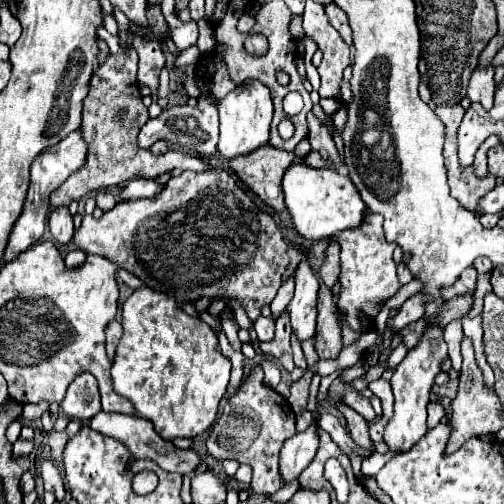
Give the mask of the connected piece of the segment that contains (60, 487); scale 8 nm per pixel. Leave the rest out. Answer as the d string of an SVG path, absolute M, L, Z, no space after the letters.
M44 459L42 461L42 467L40 467L40 477L44 481L44 489L46 491L52 491L56 495L58 501L64 501L64 481L60 477L60 471L56 467L56 463L52 459Z

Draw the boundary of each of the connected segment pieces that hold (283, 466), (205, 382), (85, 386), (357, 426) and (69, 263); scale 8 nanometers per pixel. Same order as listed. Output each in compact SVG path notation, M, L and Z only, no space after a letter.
M318 411L312 413L314 421L306 431L294 435L288 439L282 447L280 453L280 471L282 479L290 483L292 479L300 477L300 473L308 467L308 463L314 459L316 449L318 449L318 433L316 433L316 423L318 423Z
M150 287L136 289L122 307L122 327L124 335L120 339L116 361L112 365L114 391L132 401L136 413L156 427L156 433L172 441L176 437L194 439L210 429L216 419L218 403L226 393L226 385L230 379L230 361L220 353L216 333L210 325L206 325L198 317L186 315L174 297L154 291Z
M88 371L84 375L78 375L78 379L70 383L60 407L70 419L90 421L96 413L100 413L100 393L96 379Z
M338 403L338 411L346 417L346 423L348 423L348 431L350 431L350 435L352 435L352 439L360 445L360 447L364 447L364 449L374 449L372 447L372 439L368 437L368 421L362 417L362 415L358 415L354 409L350 409L346 403Z
M80 249L68 251L68 255L64 257L64 261L66 261L66 267L68 267L68 269L76 269L76 267L84 265L84 261L86 261L86 253L80 251Z

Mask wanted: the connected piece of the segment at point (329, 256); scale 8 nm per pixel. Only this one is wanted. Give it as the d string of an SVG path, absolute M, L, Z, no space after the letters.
M336 239L330 241L328 249L326 249L326 259L320 267L320 277L326 283L326 287L332 287L334 283L338 283L338 275L340 275L340 245Z

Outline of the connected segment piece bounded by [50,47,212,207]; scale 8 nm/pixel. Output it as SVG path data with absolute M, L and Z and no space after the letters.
M132 47L120 49L116 55L108 55L102 63L96 65L94 75L90 79L90 91L84 99L82 109L82 125L80 133L88 145L88 159L86 163L74 171L52 195L52 207L70 205L88 193L120 185L134 177L160 177L174 169L192 169L192 171L206 171L212 165L202 157L194 157L182 151L166 151L164 155L152 155L136 145L136 137L144 121L148 121L148 109L142 103L138 83L136 83L136 67L138 55Z

